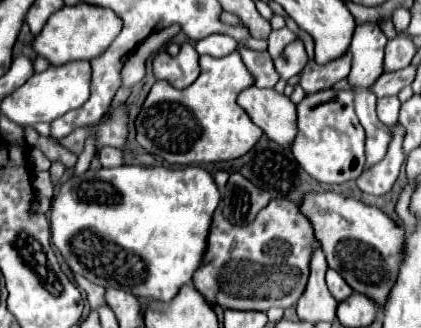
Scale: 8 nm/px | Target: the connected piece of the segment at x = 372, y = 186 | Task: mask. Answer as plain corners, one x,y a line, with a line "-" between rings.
397,122
395,126
391,126
391,142
389,142
389,148
387,148
387,154
381,162
369,166
367,170
363,170
363,174
355,180
357,188
361,188
365,194
373,194
373,196
381,196
381,194
387,194
399,172
401,172
401,166
405,162
405,154
403,154
403,136
405,136
405,128

